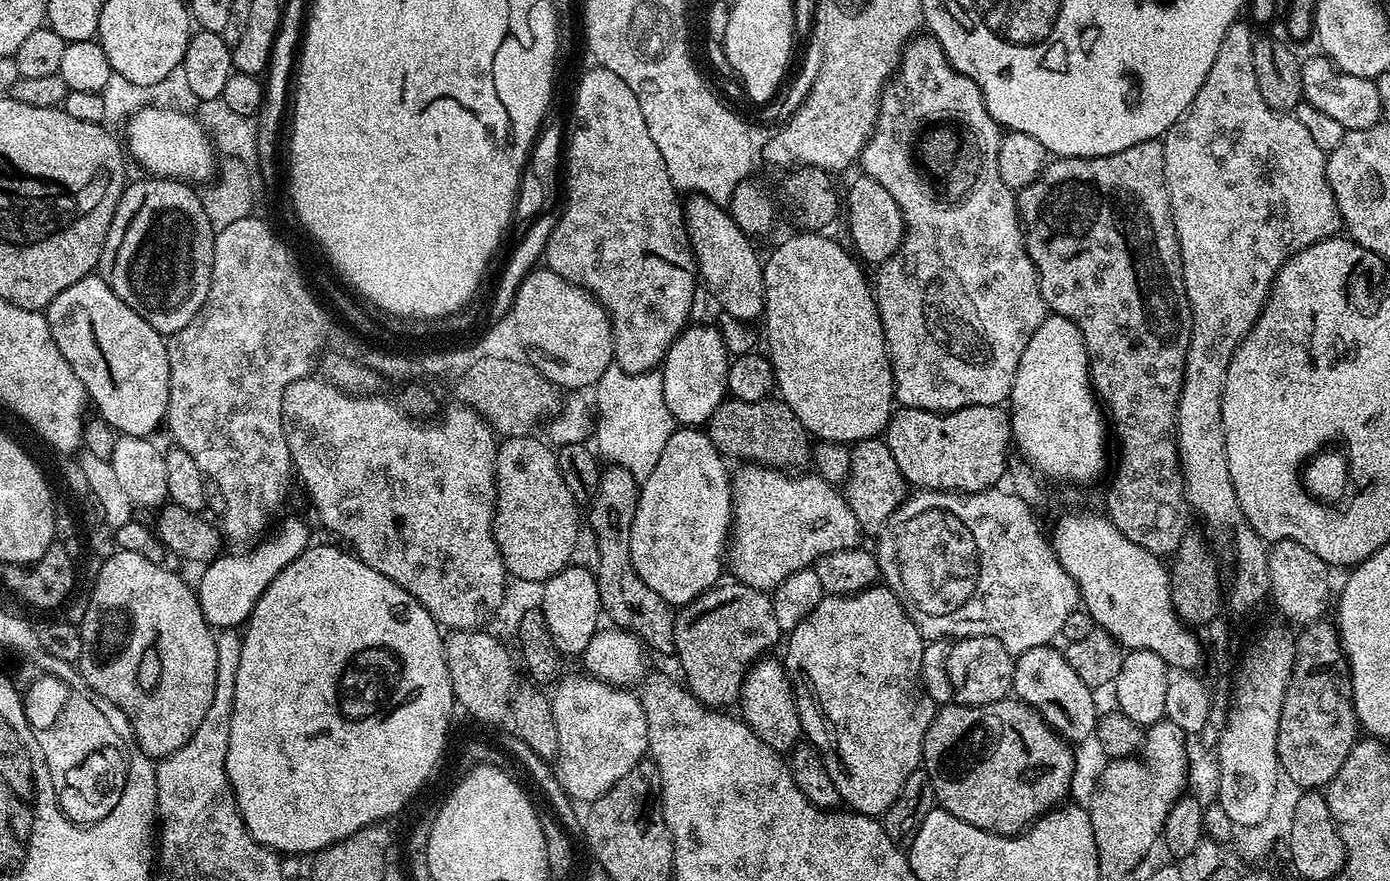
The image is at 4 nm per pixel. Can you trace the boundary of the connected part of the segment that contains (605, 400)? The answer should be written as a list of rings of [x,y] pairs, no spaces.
[[[613,366],[595,384],[595,392],[595,451],[608,464],[617,464],[628,470],[638,482],[650,478],[654,466],[658,466],[658,458],[662,458],[662,450],[666,450],[666,442],[670,442],[678,427],[670,410],[666,410],[661,373],[653,370],[631,376],[629,372]]]

